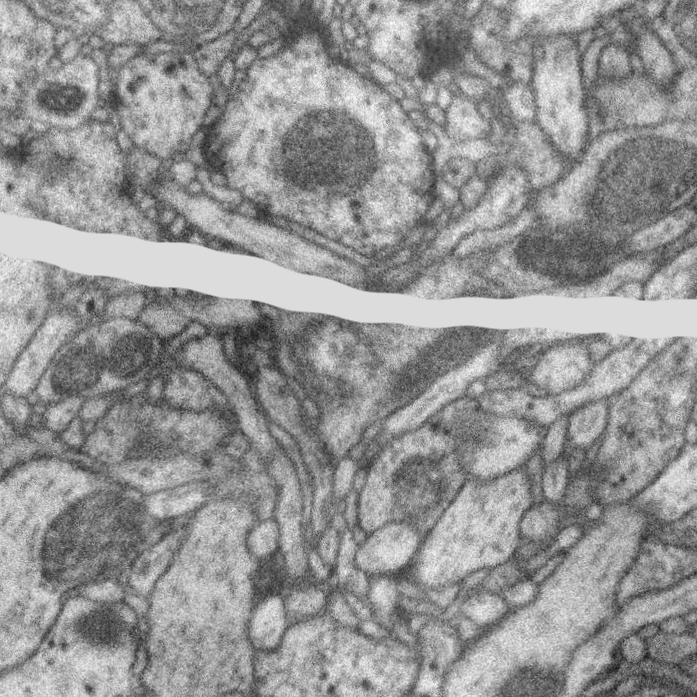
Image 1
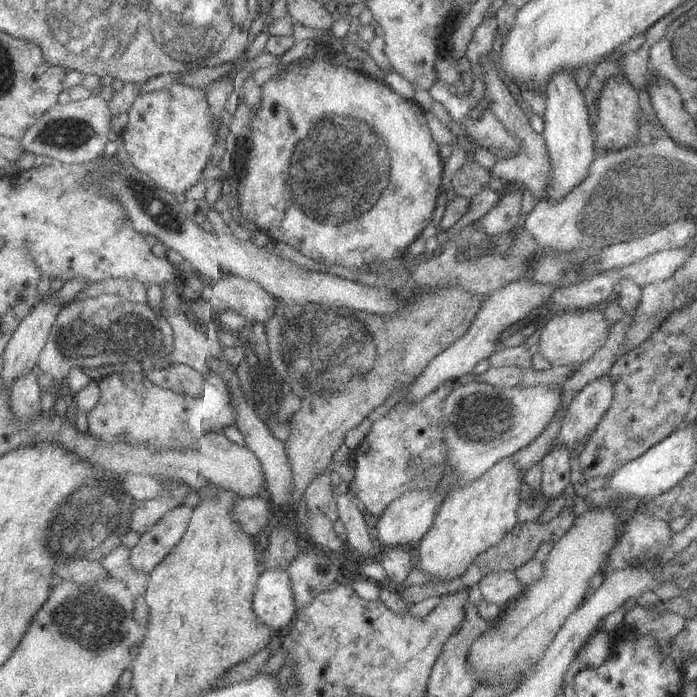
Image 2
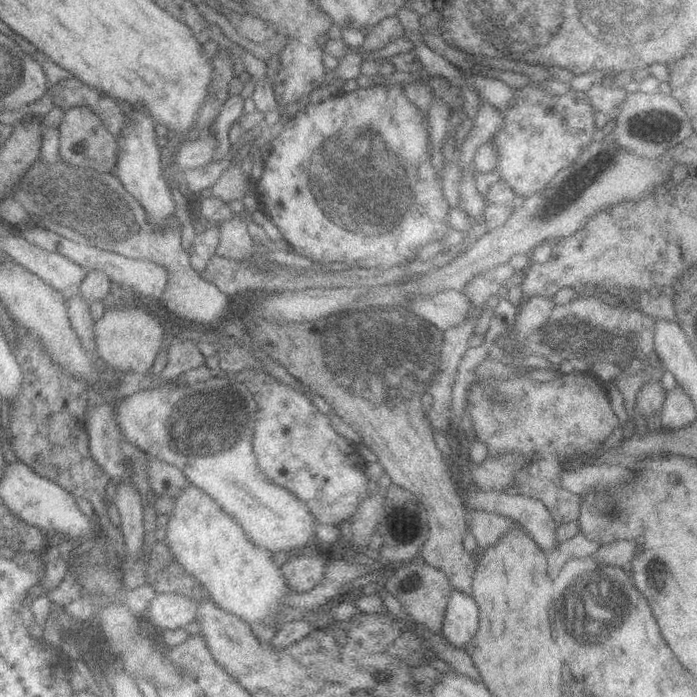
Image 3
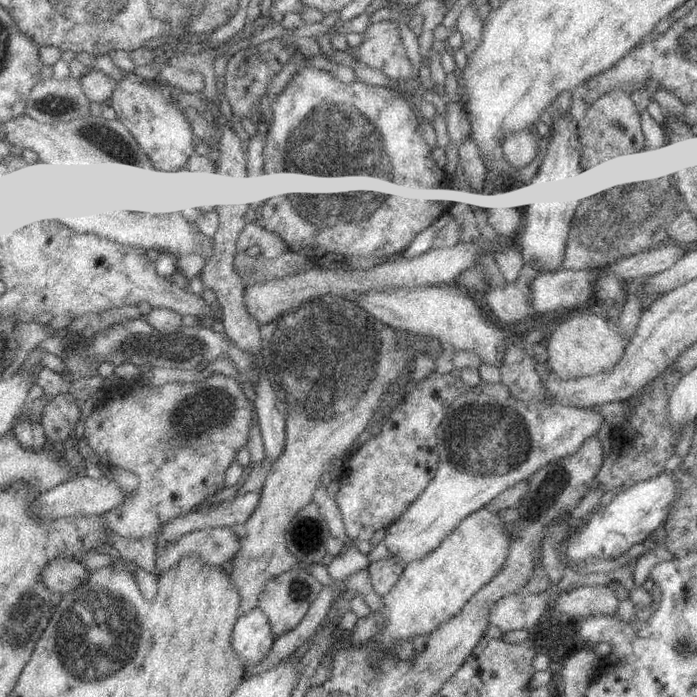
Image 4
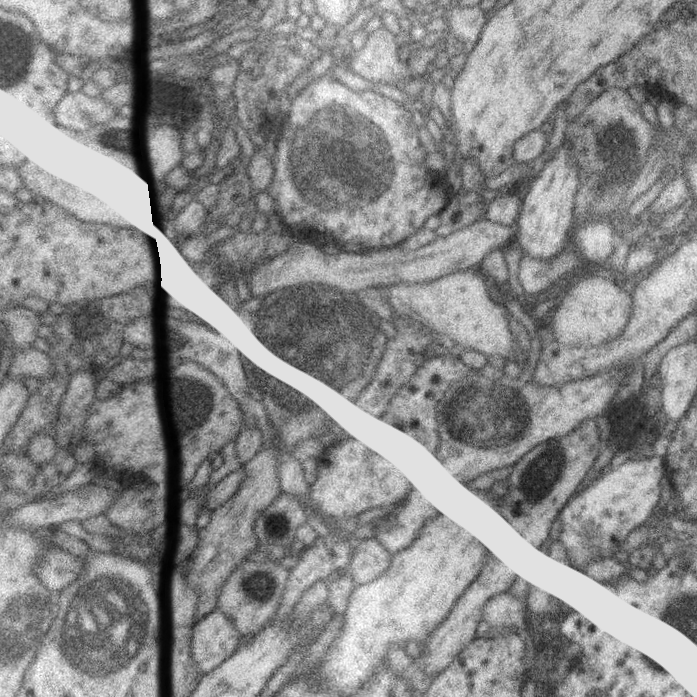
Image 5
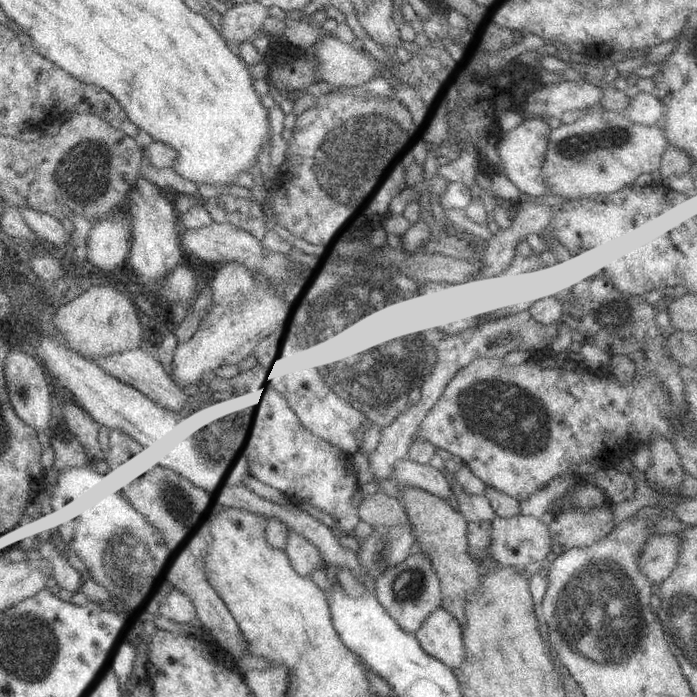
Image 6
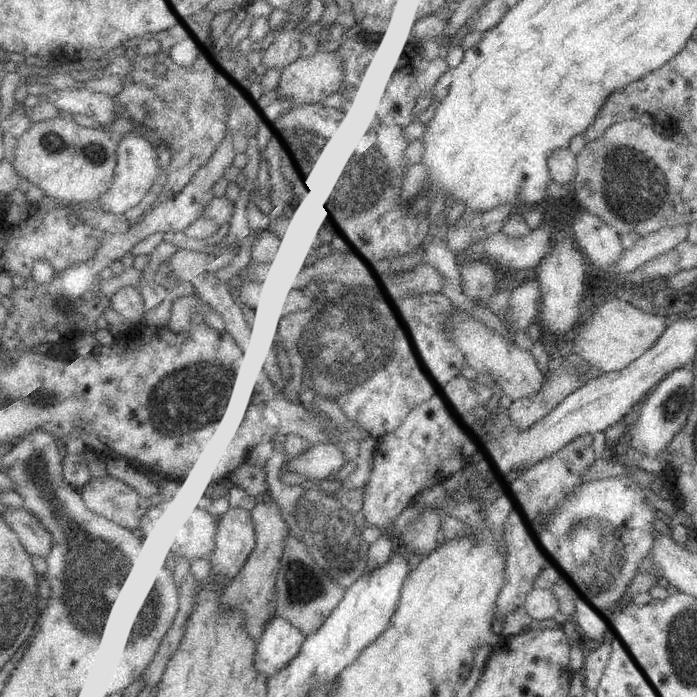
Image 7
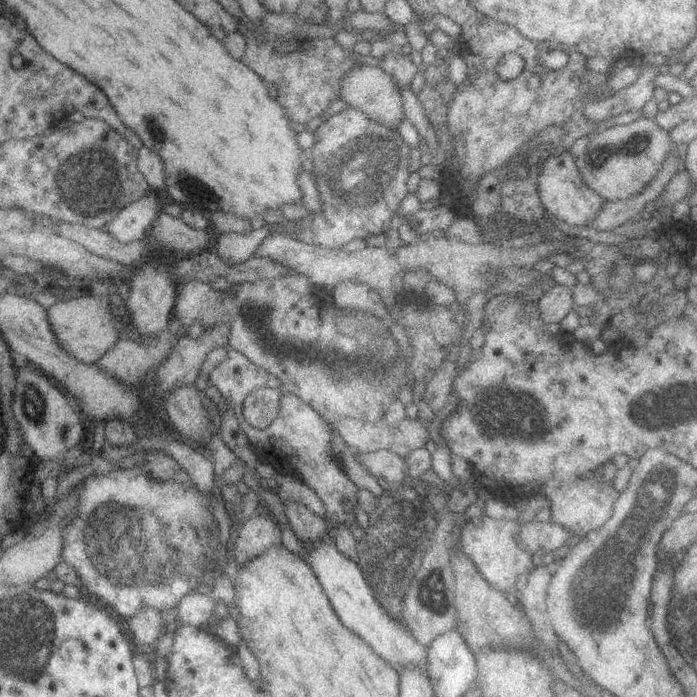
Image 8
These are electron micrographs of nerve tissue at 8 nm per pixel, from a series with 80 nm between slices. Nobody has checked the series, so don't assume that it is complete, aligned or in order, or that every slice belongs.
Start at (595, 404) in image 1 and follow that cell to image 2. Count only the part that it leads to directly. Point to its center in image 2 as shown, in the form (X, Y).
(589, 407)

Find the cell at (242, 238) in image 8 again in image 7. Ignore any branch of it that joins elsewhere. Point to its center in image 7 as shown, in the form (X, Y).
(478, 282)

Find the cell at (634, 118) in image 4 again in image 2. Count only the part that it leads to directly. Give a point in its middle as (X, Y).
(616, 127)

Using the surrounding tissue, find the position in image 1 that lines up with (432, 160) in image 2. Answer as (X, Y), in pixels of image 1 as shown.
(421, 150)

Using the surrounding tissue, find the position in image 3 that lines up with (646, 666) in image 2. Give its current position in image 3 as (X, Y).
(21, 695)

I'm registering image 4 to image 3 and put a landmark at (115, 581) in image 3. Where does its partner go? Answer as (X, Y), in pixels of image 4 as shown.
(569, 583)

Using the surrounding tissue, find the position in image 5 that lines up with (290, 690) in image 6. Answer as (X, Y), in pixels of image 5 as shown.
(391, 685)

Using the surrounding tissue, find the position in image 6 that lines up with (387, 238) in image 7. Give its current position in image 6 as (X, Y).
(323, 227)

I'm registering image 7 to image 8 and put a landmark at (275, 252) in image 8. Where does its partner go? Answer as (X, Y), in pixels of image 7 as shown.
(426, 263)

